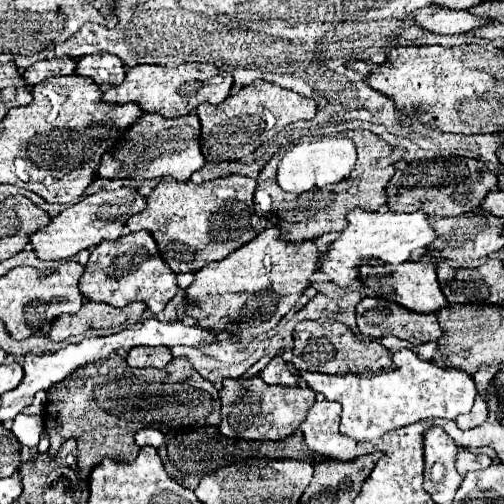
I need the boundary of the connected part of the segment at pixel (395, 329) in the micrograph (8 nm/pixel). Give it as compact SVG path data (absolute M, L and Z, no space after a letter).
M378 297L360 299L360 303L356 305L356 319L358 319L360 333L374 337L374 339L380 339L386 335L396 335L410 343L428 343L428 341L438 341L438 337L442 335L436 313L422 315L416 311L406 311L404 307L398 307L396 303L390 303L386 299L378 299Z

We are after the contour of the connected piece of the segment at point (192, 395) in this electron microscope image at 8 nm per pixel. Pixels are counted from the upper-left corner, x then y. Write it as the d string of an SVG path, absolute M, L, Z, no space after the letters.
M114 353L72 371L64 381L48 389L42 417L50 435L50 455L56 455L60 445L70 437L78 441L78 469L84 479L102 459L134 461L140 451L134 433L140 427L218 427L220 391L202 379L186 359L172 359L164 369L134 369L124 357Z

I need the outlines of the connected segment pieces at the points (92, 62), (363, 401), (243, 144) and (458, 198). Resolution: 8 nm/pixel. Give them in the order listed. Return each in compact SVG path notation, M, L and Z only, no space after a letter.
M92 53L78 59L76 75L92 77L98 85L116 85L122 83L126 75L126 67L122 59L110 53Z
M400 349L394 353L392 371L378 371L374 375L326 375L310 371L298 373L302 375L304 383L316 393L342 405L344 413L340 421L340 431L342 435L358 441L378 439L384 433L396 431L428 417L456 419L458 415L472 409L476 397L476 383L466 371L438 367L432 361L420 359L410 349Z
M258 79L242 87L238 93L232 93L226 101L214 107L210 107L208 103L198 107L196 113L202 123L202 137L200 137L202 153L208 163L246 159L256 147L266 143L286 125L300 119L314 119L316 111L318 111L318 103L314 99L278 87L276 83Z
M446 157L430 161L412 161L398 163L396 175L390 179L388 191L388 209L398 213L426 211L432 217L458 217L480 207L486 193L498 189L498 175L486 169L486 163L480 159L468 157Z

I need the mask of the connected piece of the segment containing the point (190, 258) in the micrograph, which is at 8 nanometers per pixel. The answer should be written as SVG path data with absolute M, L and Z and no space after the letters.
M228 175L200 185L162 179L148 195L148 207L130 217L128 227L130 231L148 229L174 273L196 273L204 265L228 257L266 229L268 219L258 217L252 207L254 187L256 179L244 175Z

